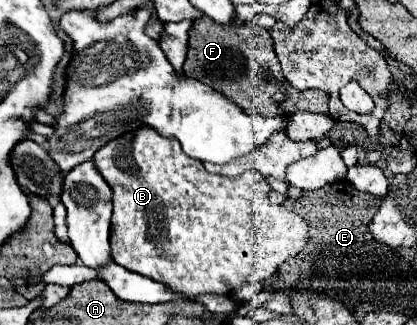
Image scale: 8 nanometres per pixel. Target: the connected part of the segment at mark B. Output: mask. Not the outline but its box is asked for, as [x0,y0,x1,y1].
[95,128,307,300]

